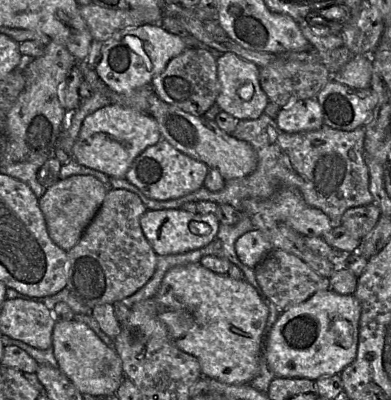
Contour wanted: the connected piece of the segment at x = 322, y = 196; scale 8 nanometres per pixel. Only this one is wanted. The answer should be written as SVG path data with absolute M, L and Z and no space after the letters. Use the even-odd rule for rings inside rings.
M263 113L255 120L239 120L232 136L248 142L257 154L256 169L249 175L225 181L225 186L212 192L202 186L177 199L155 200L145 196L125 178L109 177L97 170L77 163L73 158L61 166L60 180L72 175L91 175L111 189L125 189L135 193L148 210L179 209L187 202L212 201L229 204L240 212L247 199L267 199L285 188L297 189L305 202L320 209L332 221L339 223L347 209L372 204L369 188L369 168L364 159L364 127L352 131L331 128L324 124L314 131L290 134L282 131L276 120Z

